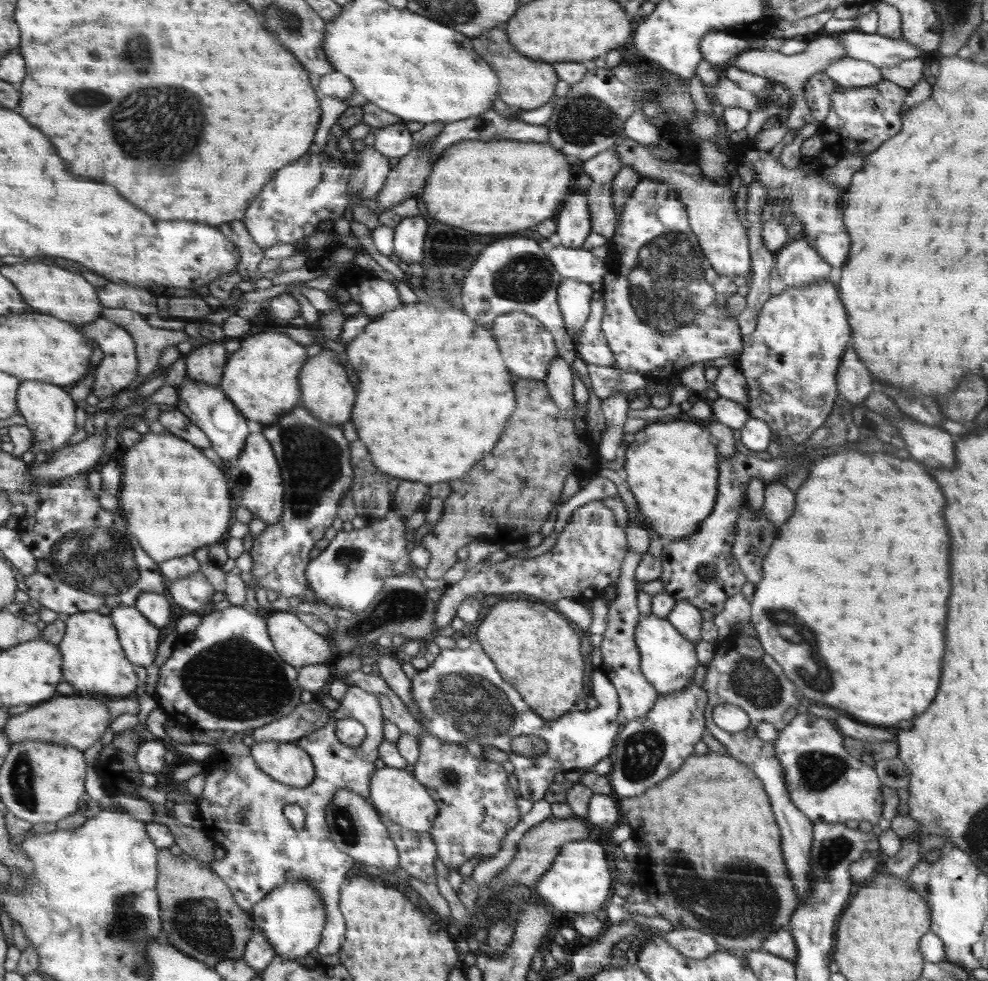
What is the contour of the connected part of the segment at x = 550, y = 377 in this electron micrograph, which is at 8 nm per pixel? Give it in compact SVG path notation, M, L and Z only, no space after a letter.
M560 355L550 361L548 375L546 375L547 388L551 398L560 406L562 411L568 411L575 405L573 397L574 375L572 367Z

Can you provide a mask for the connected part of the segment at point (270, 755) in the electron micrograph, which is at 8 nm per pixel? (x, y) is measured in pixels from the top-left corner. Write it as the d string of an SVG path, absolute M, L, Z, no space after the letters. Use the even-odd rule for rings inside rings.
M247 739L250 756L267 775L292 787L306 787L315 779L313 762L296 742Z

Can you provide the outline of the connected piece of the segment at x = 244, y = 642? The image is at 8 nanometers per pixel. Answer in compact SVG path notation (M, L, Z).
M232 605L223 611L209 611L208 613L204 613L202 626L194 632L194 635L196 637L192 642L186 642L184 638L180 637L172 656L160 668L160 679L155 696L158 702L160 702L160 707L166 711L169 720L185 724L188 729L197 728L203 731L235 731L238 737L246 737L248 733L254 731L256 728L261 728L266 724L270 724L270 722L274 722L274 720L278 720L278 718L287 716L300 704L300 692L302 692L302 690L300 690L301 686L298 684L298 669L288 664L287 661L284 661L283 657L275 651L274 641L271 639L270 633L266 632L266 620L264 620L264 616L262 616L258 610L254 610L254 608L248 607L247 605Z

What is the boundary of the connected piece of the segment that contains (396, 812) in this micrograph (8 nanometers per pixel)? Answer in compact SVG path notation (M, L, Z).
M383 767L376 769L371 778L370 802L375 805L378 812L384 817L403 828L412 831L429 831L438 816L439 806L430 790L413 774L404 769Z

